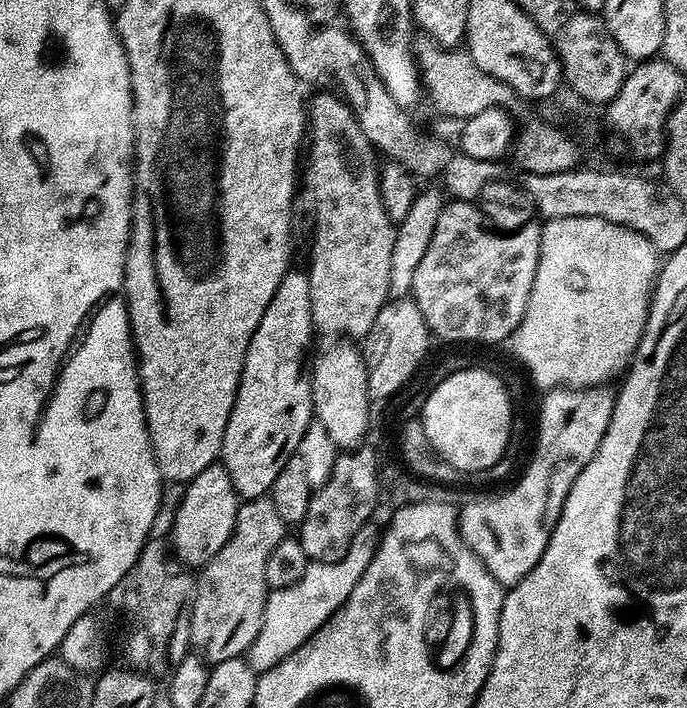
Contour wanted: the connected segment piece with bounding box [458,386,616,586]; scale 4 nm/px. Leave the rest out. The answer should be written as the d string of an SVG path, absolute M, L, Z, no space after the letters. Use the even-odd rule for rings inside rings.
M561 386L545 391L540 404L536 449L520 481L501 496L488 496L459 509L461 538L500 584L511 586L522 582L522 578L538 566L562 514L566 494L570 494L570 486L574 486L574 478L578 478L586 462L594 458L610 426L616 405L616 397L610 389L608 386Z

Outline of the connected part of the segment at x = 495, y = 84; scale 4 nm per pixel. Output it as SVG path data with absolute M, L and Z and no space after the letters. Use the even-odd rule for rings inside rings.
M420 38L415 41L416 63L420 70L423 91L432 99L432 104L444 116L453 116L457 122L469 120L482 110L503 108L512 110L518 103L514 89L506 82L494 78L474 62L472 55L459 47L442 48L435 40Z

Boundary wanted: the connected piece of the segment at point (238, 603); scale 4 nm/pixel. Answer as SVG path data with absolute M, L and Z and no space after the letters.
M260 496L256 500L243 501L226 546L222 546L222 550L218 550L218 554L214 554L214 558L210 558L210 562L206 562L199 569L196 576L194 614L190 618L190 638L191 647L203 656L209 665L243 657L254 642L254 638L258 638L270 591L266 582L266 562L270 562L270 554L274 554L274 546L278 546L278 542L286 539L284 531L286 531L284 519L282 514L278 514L278 509L271 498Z

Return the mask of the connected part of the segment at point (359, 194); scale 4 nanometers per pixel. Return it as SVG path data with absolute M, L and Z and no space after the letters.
M320 90L316 97L311 97L310 103L306 108L306 124L310 129L310 140L312 136L312 149L307 149L306 164L308 160L308 184L312 187L312 200L316 203L316 237L312 240L312 268L307 269L310 278L310 310L312 311L312 326L317 333L320 332L324 336L332 336L328 338L363 338L374 326L374 318L378 318L378 314L382 310L382 306L388 303L390 297L388 287L390 286L390 253L394 250L394 238L396 230L394 222L386 214L384 203L382 202L382 194L380 193L380 182L382 179L382 168L376 158L378 158L377 148L371 144L370 140L363 134L361 126L359 126L358 118L352 112L351 106L345 102L335 91L324 92L328 90Z

